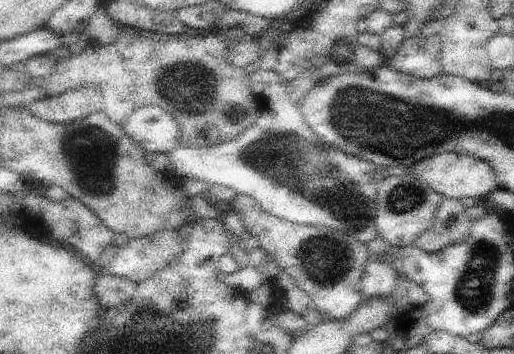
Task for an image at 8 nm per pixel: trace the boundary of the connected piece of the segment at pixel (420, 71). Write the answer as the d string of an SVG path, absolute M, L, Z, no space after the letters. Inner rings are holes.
M438 34L426 38L406 37L389 64L391 68L415 78L438 76L442 73L441 38Z

